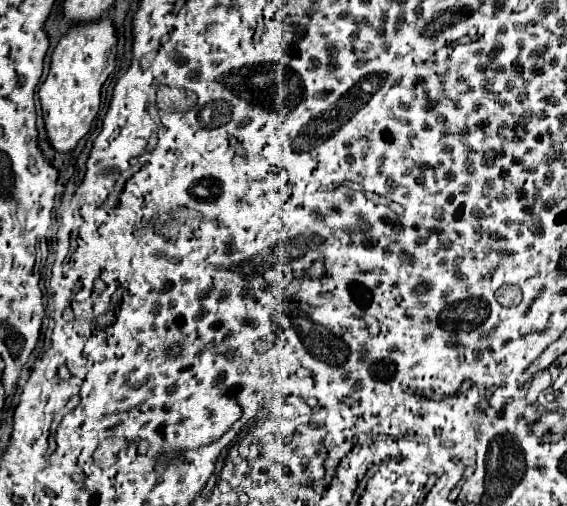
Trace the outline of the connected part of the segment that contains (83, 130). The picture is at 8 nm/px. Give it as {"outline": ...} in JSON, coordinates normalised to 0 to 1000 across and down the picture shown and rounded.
{"outline":[[[196,40],[136,47],[104,79],[93,99],[90,142],[69,174],[79,261],[97,300],[118,304],[132,296],[136,281],[160,257],[178,206],[178,170],[203,134],[203,107],[206,67]]]}

